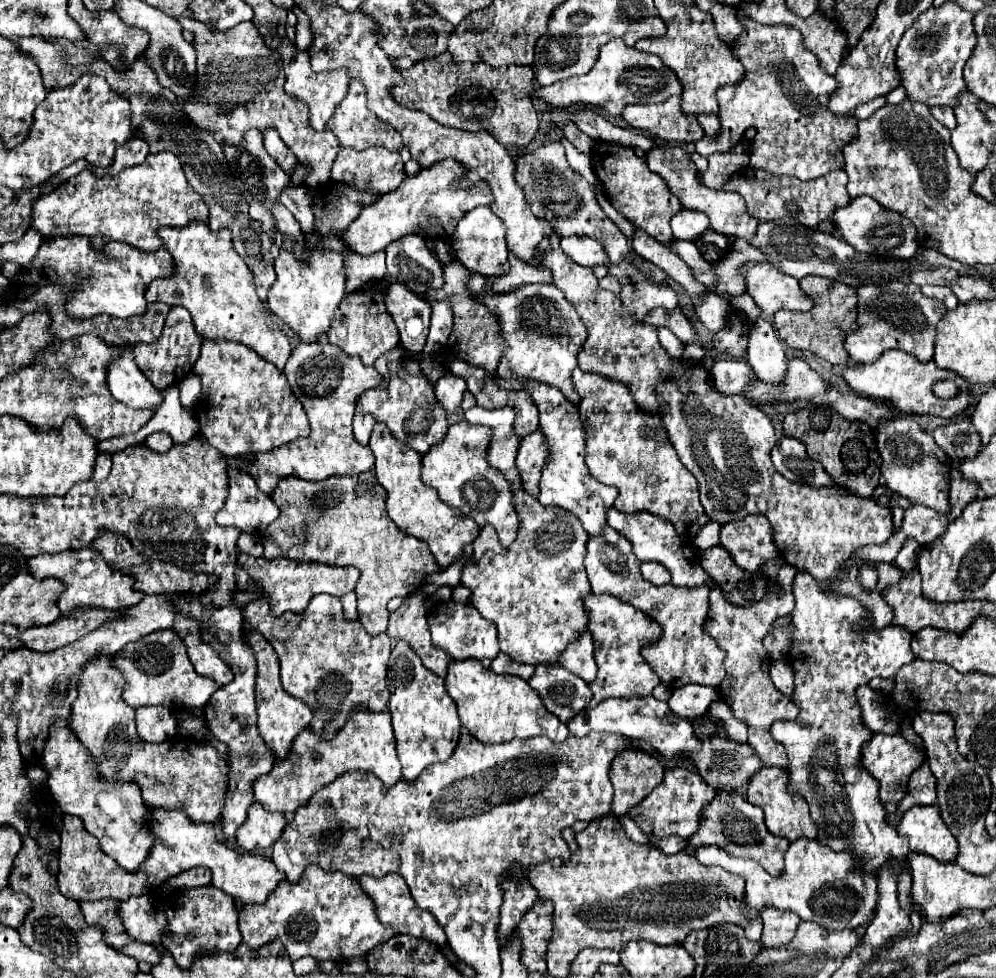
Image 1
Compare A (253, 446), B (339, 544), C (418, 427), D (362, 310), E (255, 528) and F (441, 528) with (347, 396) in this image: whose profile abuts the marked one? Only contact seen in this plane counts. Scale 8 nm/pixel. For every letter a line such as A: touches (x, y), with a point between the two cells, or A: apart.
A: touches (294, 439)
B: touches (320, 479)
C: touches (363, 392)
D: touches (349, 355)
E: touches (253, 478)
F: touches (373, 455)

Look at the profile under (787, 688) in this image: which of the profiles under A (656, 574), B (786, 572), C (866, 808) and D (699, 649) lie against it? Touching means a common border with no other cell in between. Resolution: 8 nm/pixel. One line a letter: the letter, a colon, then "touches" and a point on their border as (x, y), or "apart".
A: apart
B: touches (773, 682)
C: touches (793, 674)
D: apart

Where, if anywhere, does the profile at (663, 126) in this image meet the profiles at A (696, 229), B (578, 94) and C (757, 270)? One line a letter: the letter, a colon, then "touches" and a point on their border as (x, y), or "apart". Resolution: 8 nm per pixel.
A: apart
B: touches (650, 103)
C: apart

